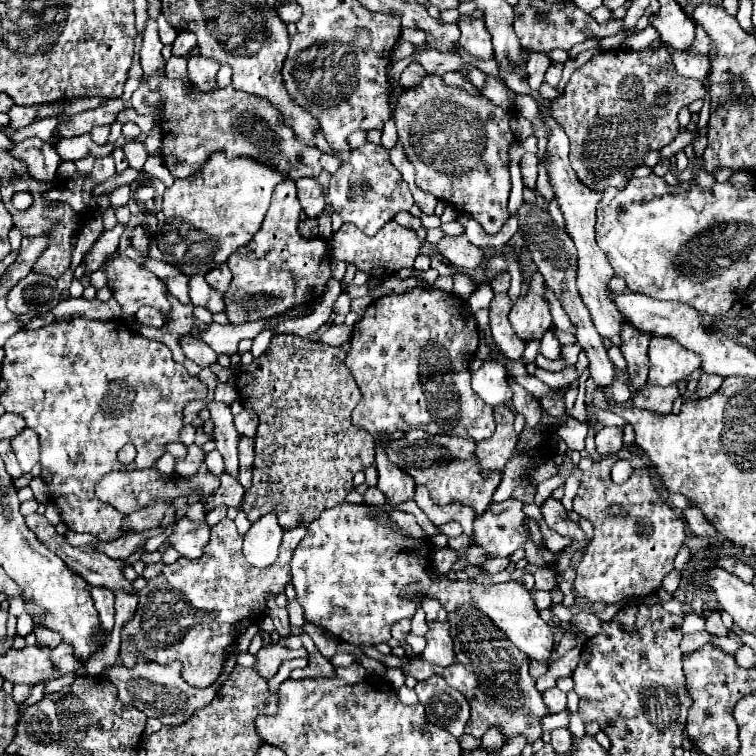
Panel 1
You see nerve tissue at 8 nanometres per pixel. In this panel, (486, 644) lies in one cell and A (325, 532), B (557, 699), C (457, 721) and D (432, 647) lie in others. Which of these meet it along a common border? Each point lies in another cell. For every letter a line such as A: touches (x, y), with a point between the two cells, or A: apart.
A: touches (496, 625)
B: touches (545, 703)
C: touches (454, 689)
D: touches (452, 649)

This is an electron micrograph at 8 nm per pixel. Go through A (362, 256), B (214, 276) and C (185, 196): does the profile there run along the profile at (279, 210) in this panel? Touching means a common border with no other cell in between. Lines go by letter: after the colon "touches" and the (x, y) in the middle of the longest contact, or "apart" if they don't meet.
A: touches (328, 250)
B: touches (231, 277)
C: touches (262, 220)

